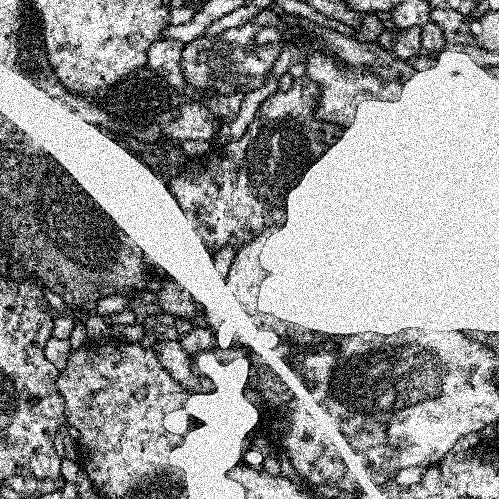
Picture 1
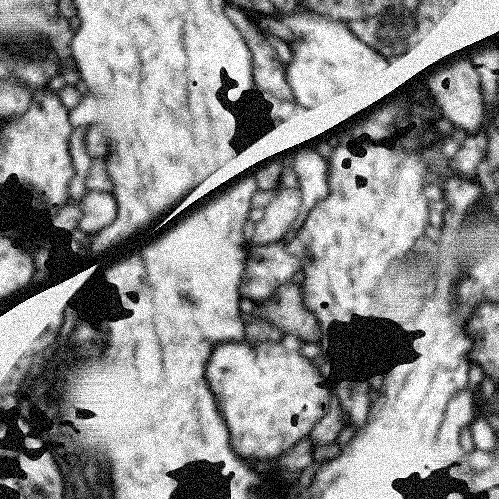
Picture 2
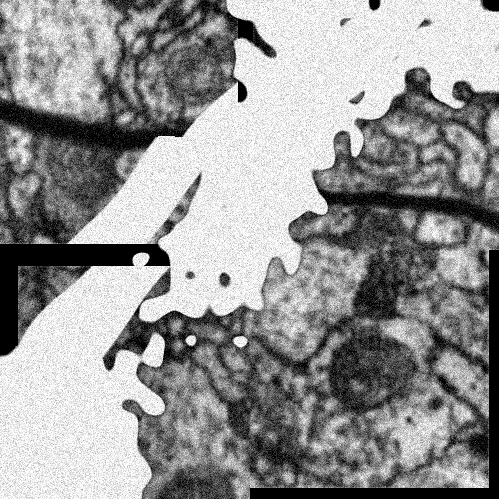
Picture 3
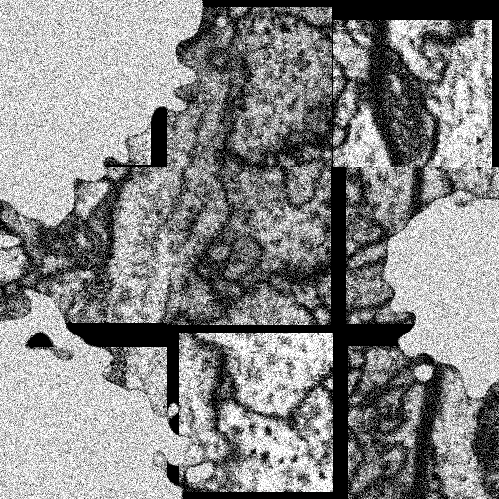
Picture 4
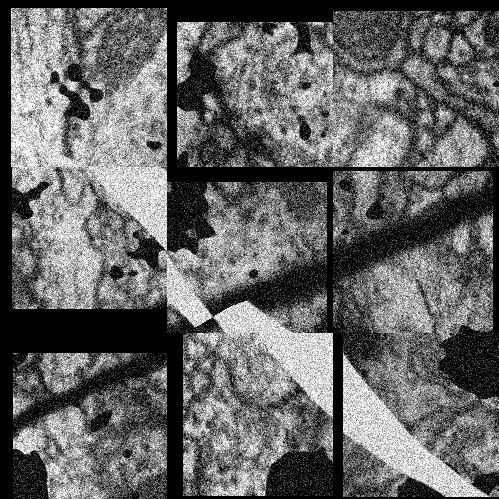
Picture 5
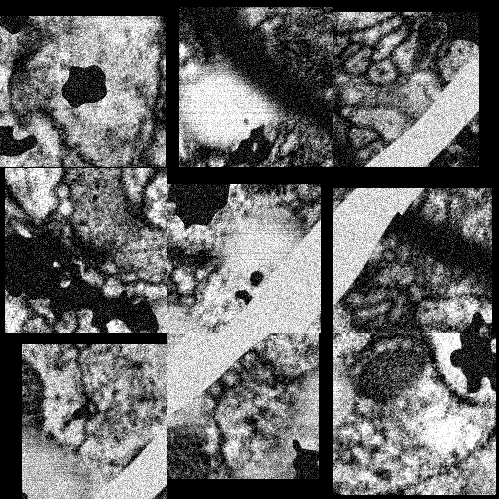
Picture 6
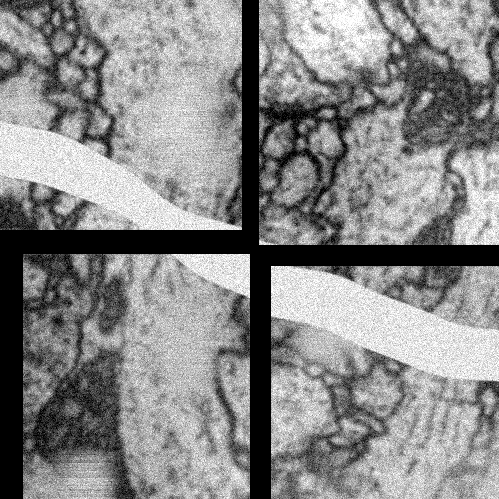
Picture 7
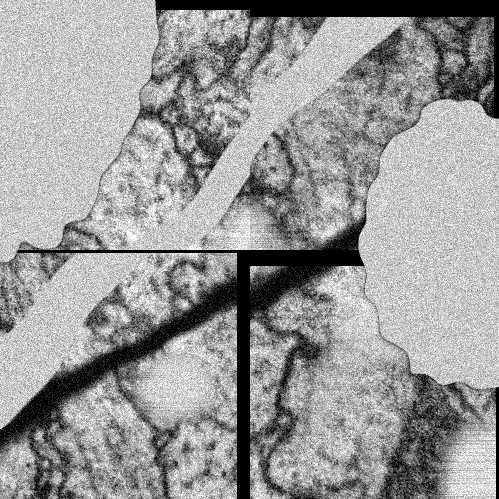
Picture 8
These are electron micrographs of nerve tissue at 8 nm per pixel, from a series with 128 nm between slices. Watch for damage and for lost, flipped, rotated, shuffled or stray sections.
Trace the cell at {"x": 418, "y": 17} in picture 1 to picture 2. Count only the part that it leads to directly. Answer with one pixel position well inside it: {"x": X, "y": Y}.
{"x": 88, "y": 110}

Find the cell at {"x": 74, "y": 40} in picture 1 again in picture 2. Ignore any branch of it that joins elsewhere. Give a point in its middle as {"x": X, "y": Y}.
{"x": 352, "y": 244}

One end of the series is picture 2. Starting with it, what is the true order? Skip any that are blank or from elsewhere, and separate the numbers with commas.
2, 7, 8, 4, 5, 6, 3, 1

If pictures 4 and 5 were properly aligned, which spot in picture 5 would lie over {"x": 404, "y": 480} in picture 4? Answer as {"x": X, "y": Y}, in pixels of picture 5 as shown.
{"x": 118, "y": 497}

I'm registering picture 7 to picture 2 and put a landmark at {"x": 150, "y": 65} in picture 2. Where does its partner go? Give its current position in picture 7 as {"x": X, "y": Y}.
{"x": 165, "y": 38}

